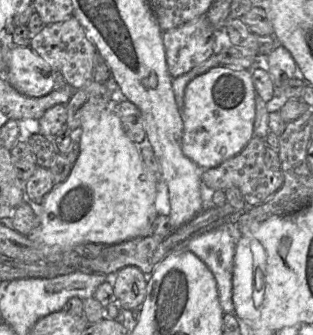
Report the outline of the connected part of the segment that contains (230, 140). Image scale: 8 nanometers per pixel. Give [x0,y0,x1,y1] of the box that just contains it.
[181,65,255,170]

